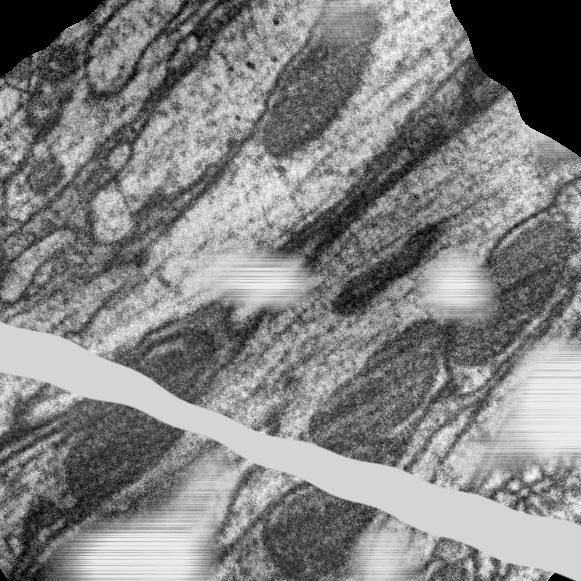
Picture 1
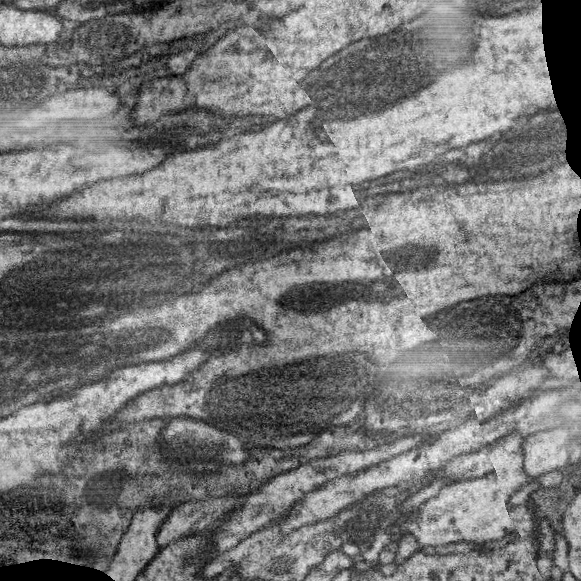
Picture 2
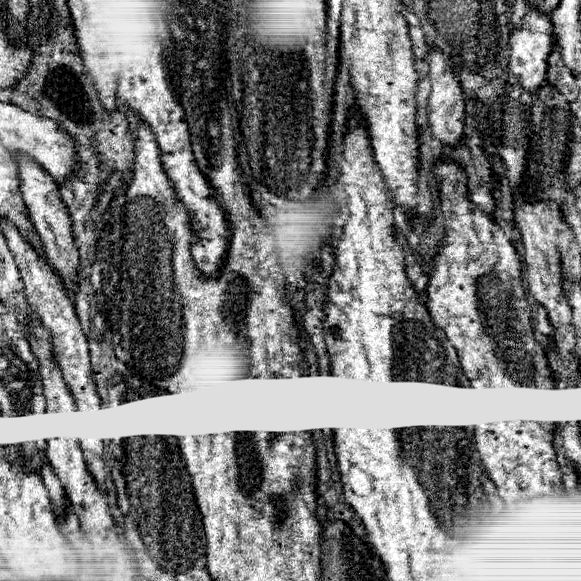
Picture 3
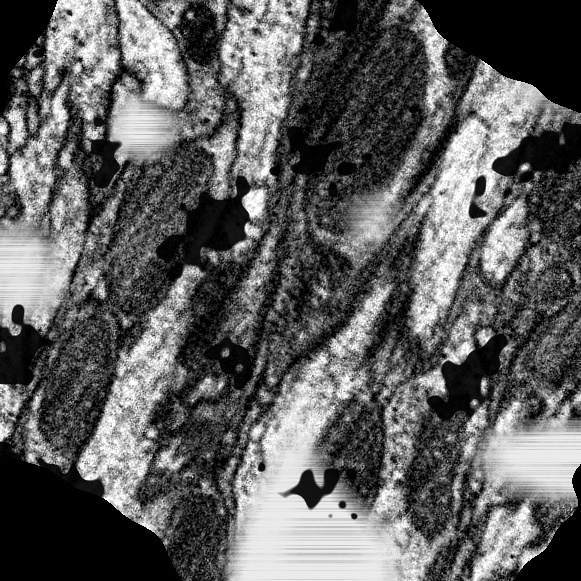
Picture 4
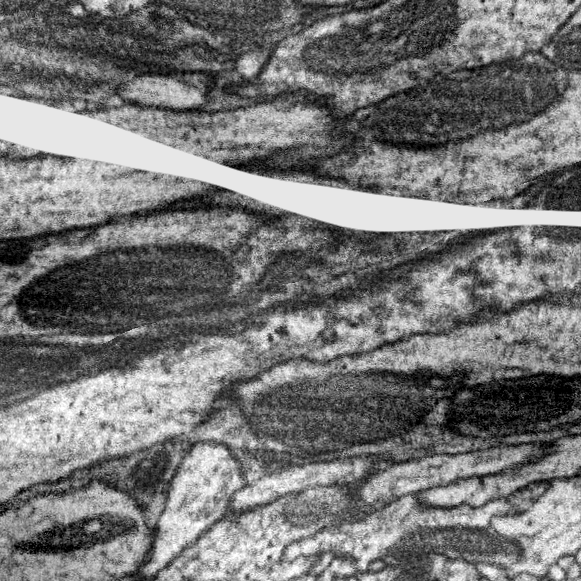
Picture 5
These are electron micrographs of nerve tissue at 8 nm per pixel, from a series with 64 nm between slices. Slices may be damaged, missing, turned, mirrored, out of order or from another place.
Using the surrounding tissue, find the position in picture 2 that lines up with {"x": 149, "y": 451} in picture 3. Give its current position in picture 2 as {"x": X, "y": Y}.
{"x": 419, "y": 382}

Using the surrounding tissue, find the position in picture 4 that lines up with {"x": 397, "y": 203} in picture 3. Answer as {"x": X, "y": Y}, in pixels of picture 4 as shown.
{"x": 417, "y": 292}

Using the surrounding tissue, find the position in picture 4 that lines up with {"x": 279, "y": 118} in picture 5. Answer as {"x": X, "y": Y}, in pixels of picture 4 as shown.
{"x": 418, "y": 339}

